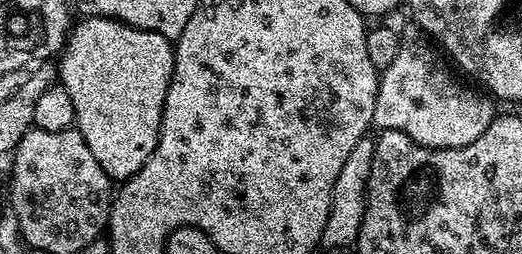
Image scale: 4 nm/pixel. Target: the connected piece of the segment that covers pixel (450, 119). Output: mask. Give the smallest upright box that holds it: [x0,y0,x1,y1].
[372,38,496,148]

